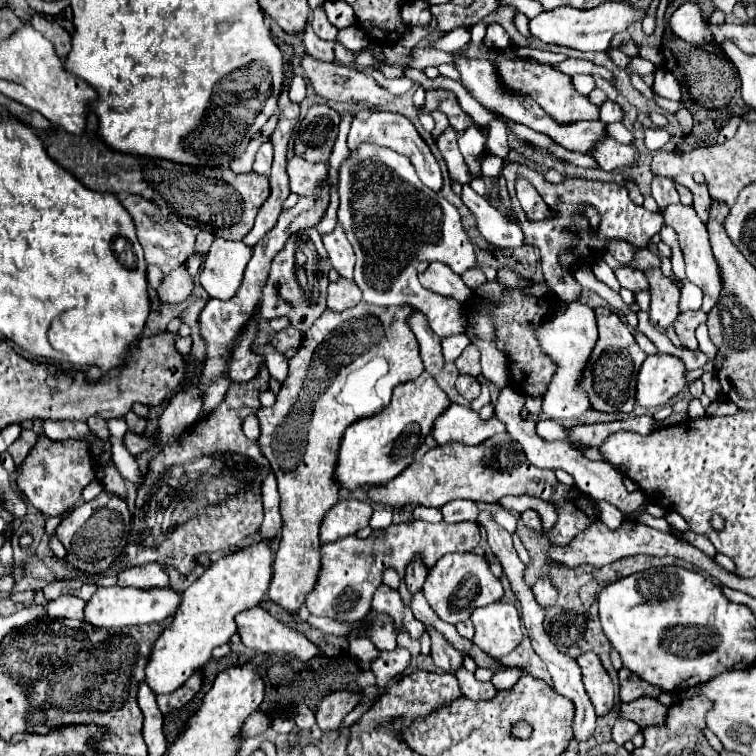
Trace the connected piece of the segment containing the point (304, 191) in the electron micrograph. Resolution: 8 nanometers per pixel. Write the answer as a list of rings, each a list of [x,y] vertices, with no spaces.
[[[298,156],[288,160],[288,176],[290,176],[290,190],[298,196],[312,196],[318,194],[328,176],[328,164],[310,164]]]

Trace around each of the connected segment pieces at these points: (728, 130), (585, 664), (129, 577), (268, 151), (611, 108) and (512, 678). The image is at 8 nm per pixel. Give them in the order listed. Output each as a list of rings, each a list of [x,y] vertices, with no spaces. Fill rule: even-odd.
[[[732,118],[732,120],[730,120],[730,122],[719,132],[717,142],[723,143],[724,141],[731,139],[735,135],[737,128],[741,122],[741,118]]]
[[[584,652],[576,660],[582,668],[584,688],[590,694],[590,700],[596,708],[596,714],[598,716],[608,714],[614,706],[614,684],[610,680],[608,672],[604,670],[600,658],[594,652]]]
[[[158,564],[134,566],[134,568],[128,568],[118,574],[118,586],[132,586],[132,588],[140,588],[140,590],[166,588],[168,574]]]
[[[264,142],[256,154],[254,160],[254,172],[268,176],[270,174],[270,166],[272,166],[272,142]]]
[[[608,100],[608,102],[604,102],[600,106],[600,118],[606,120],[606,122],[622,122],[624,120],[624,112],[616,102]]]
[[[506,668],[506,670],[498,670],[492,678],[492,684],[498,688],[498,690],[506,690],[506,688],[512,688],[516,684],[516,680],[522,676],[522,668]]]

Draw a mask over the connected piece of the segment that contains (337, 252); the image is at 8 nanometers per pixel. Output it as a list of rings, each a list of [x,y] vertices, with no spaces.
[[[340,222],[336,224],[336,228],[326,234],[324,238],[324,246],[326,246],[326,252],[330,256],[330,262],[332,262],[332,268],[336,268],[340,272],[340,276],[348,276],[352,278],[352,268],[354,268],[354,250],[352,250],[352,244],[346,240],[346,234],[344,234],[344,228],[340,226]]]

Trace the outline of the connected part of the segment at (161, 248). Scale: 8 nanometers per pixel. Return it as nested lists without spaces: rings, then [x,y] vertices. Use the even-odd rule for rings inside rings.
[[[130,194],[122,200],[124,208],[130,212],[134,224],[136,224],[136,234],[138,240],[144,248],[146,254],[146,262],[158,266],[164,274],[168,274],[170,270],[178,268],[180,264],[186,262],[186,258],[192,254],[194,250],[194,242],[196,242],[196,234],[194,228],[188,226],[184,222],[184,218],[178,218],[176,212],[172,212],[168,206],[160,206],[152,200],[146,200],[138,194]]]

